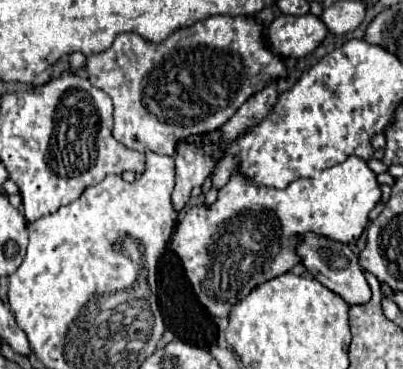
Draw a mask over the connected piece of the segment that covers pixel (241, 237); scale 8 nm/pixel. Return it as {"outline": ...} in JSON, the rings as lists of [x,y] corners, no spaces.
{"outline":[[[347,157],[343,163],[321,171],[317,179],[295,179],[285,189],[271,189],[255,185],[245,173],[237,171],[229,177],[227,185],[219,189],[219,197],[213,205],[187,205],[181,213],[177,229],[171,237],[171,251],[179,255],[185,275],[201,301],[201,305],[213,317],[229,317],[231,309],[243,301],[261,283],[285,275],[295,265],[301,263],[297,255],[297,245],[307,233],[323,235],[331,241],[351,245],[355,243],[367,227],[369,211],[379,203],[381,191],[375,173],[359,157]]]}

